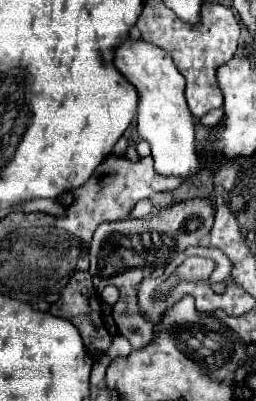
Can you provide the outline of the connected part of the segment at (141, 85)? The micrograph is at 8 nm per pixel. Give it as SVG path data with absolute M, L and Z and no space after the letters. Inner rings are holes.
M139 38L129 44L119 44L113 52L113 64L119 72L135 86L139 94L137 108L137 132L151 146L151 156L155 160L155 170L163 176L183 176L191 178L199 170L199 154L195 150L193 116L185 104L185 78L175 68L171 56Z

